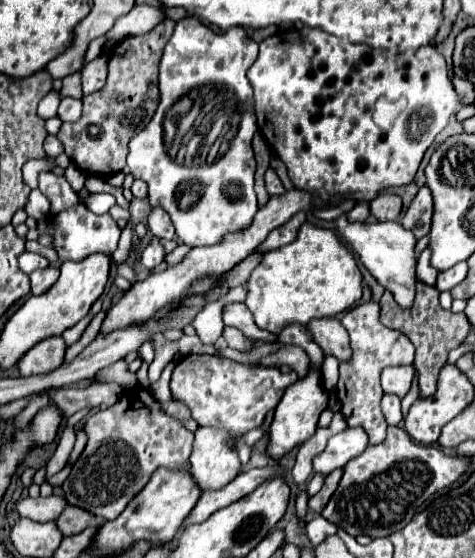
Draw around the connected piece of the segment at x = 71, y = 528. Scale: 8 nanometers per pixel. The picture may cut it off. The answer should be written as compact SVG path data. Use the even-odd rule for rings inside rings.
M67 506L61 516L57 518L57 526L63 532L63 536L71 536L71 534L79 534L89 526L101 526L105 520L99 516L93 516L89 512L83 512L77 506Z

